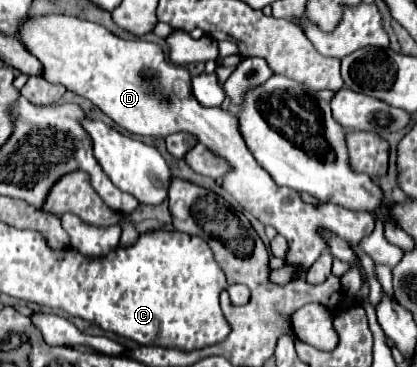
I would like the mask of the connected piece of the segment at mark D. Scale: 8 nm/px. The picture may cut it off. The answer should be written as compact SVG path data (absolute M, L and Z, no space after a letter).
M41 16L25 20L21 38L33 56L45 66L45 80L61 84L67 90L85 96L101 108L121 128L163 138L175 132L193 134L199 144L229 164L221 188L229 192L249 214L265 226L273 226L289 242L287 262L309 268L321 252L329 248L321 230L327 230L349 244L359 244L375 228L375 218L365 212L345 210L337 204L307 204L295 190L277 186L249 152L239 130L239 120L221 106L207 108L191 92L191 74L169 62L161 46L145 40L125 40L111 34L105 26L75 16Z

